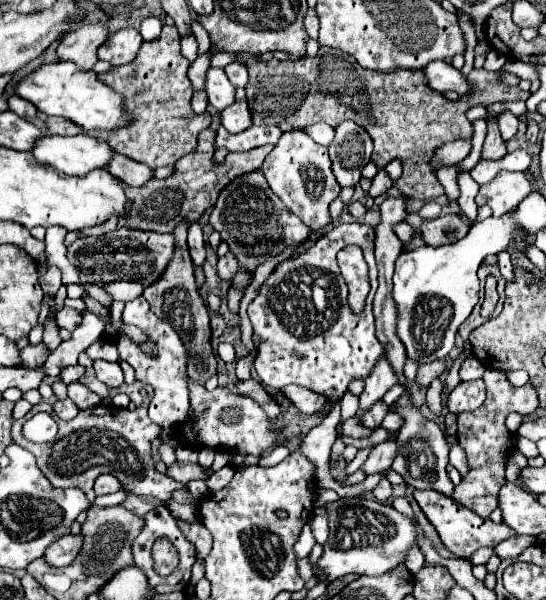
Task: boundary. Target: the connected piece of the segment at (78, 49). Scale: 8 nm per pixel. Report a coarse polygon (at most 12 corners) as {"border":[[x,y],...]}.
{"border":[[108,22],[72,30],[58,44],[58,58],[84,70],[98,62]]}

